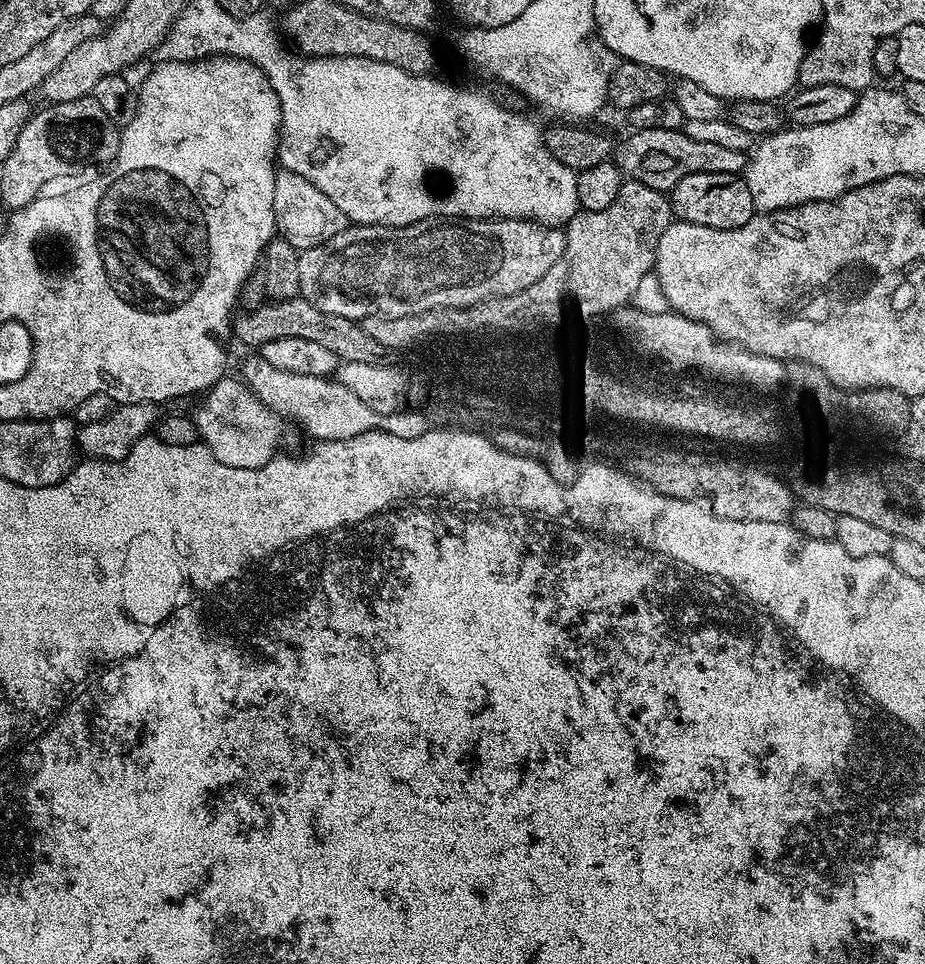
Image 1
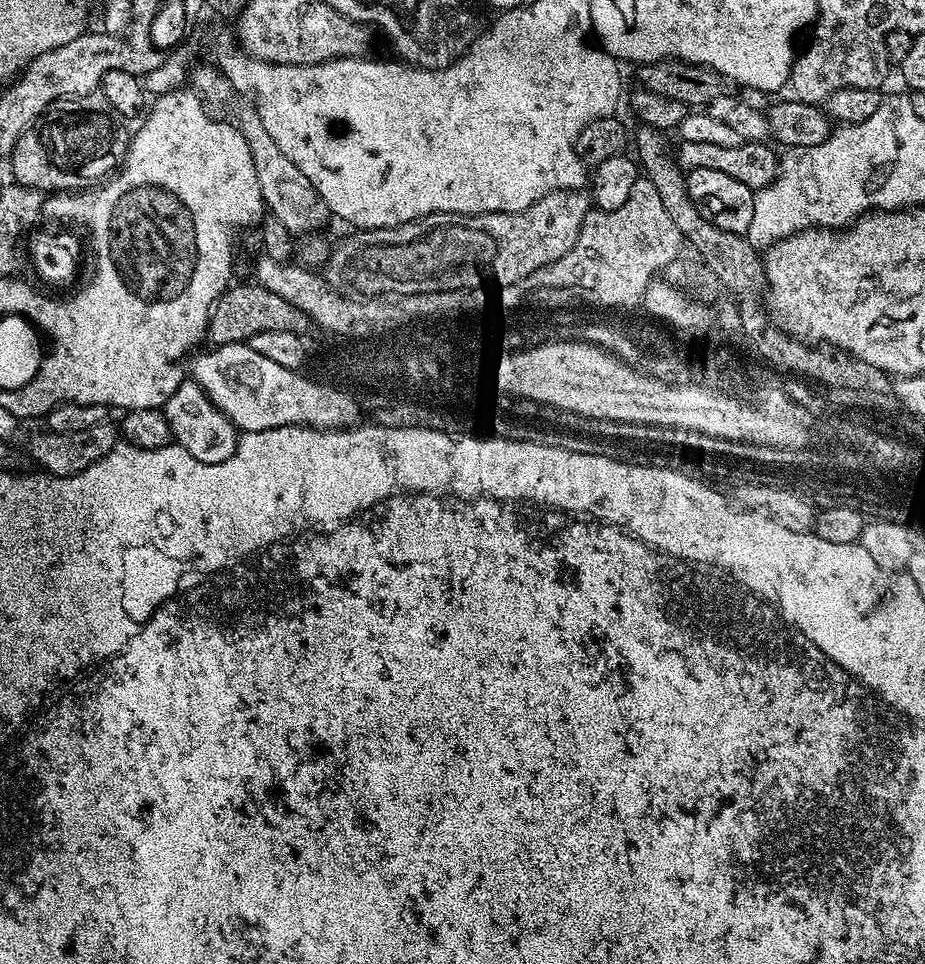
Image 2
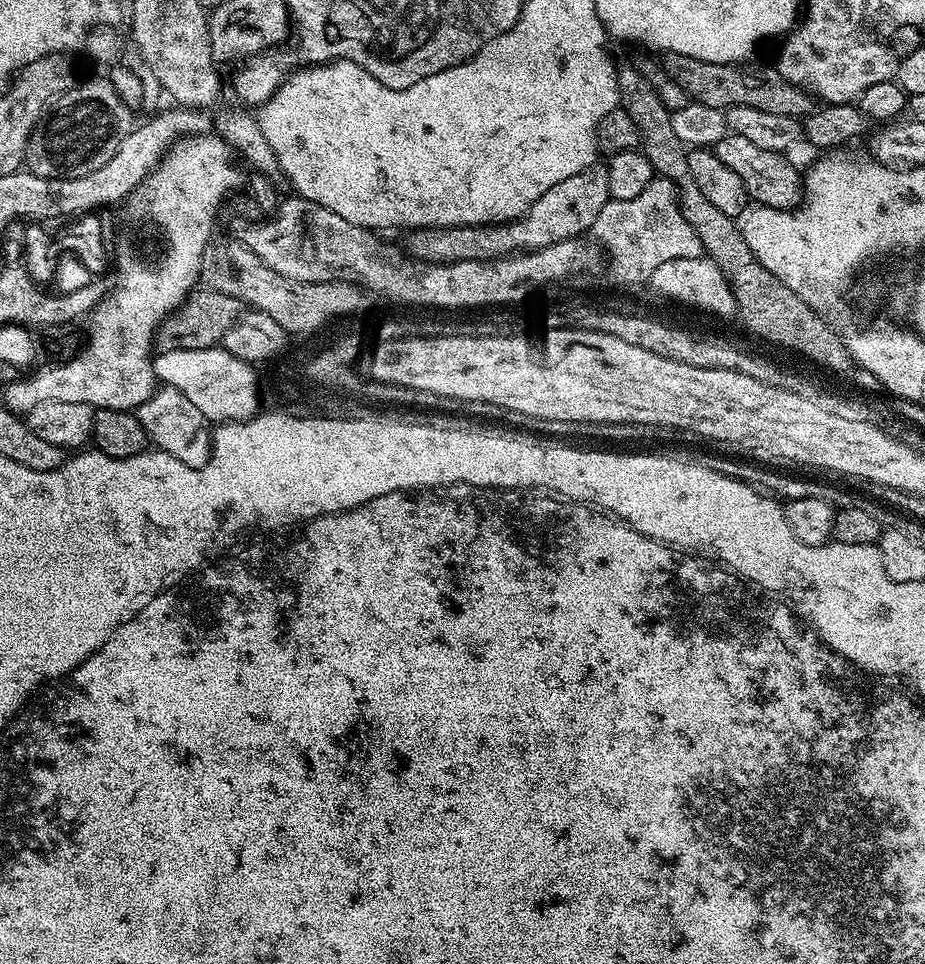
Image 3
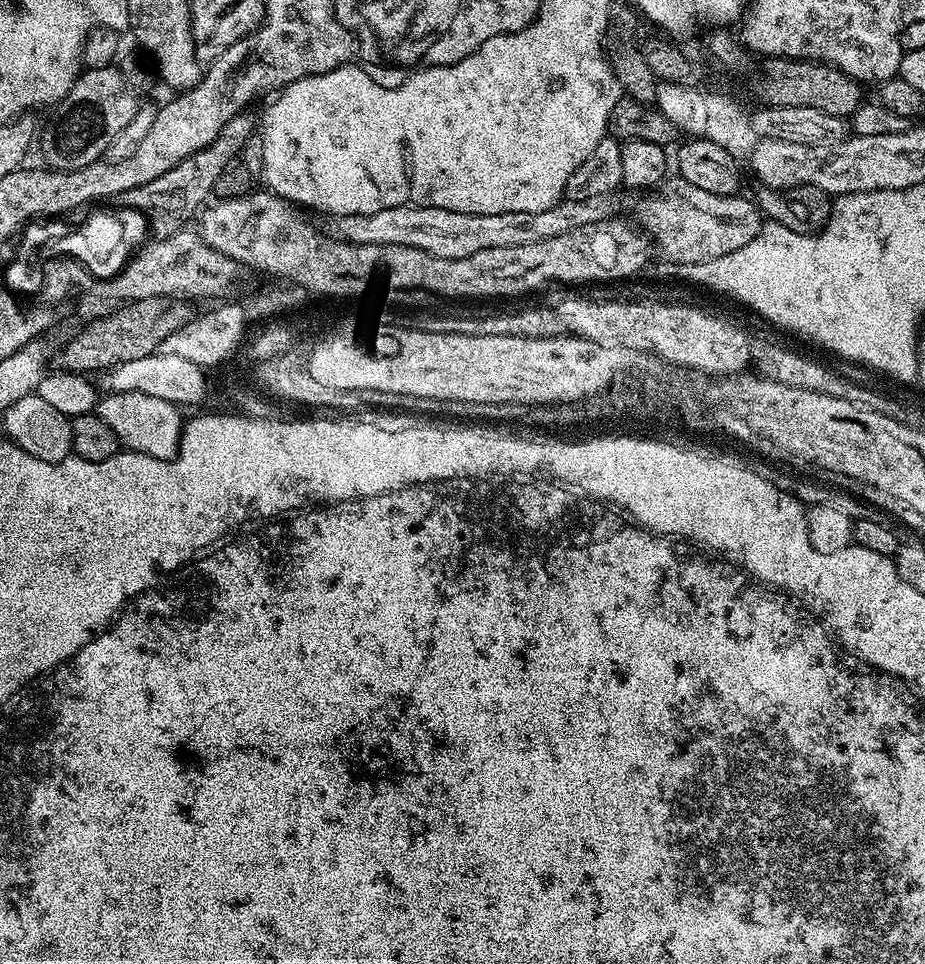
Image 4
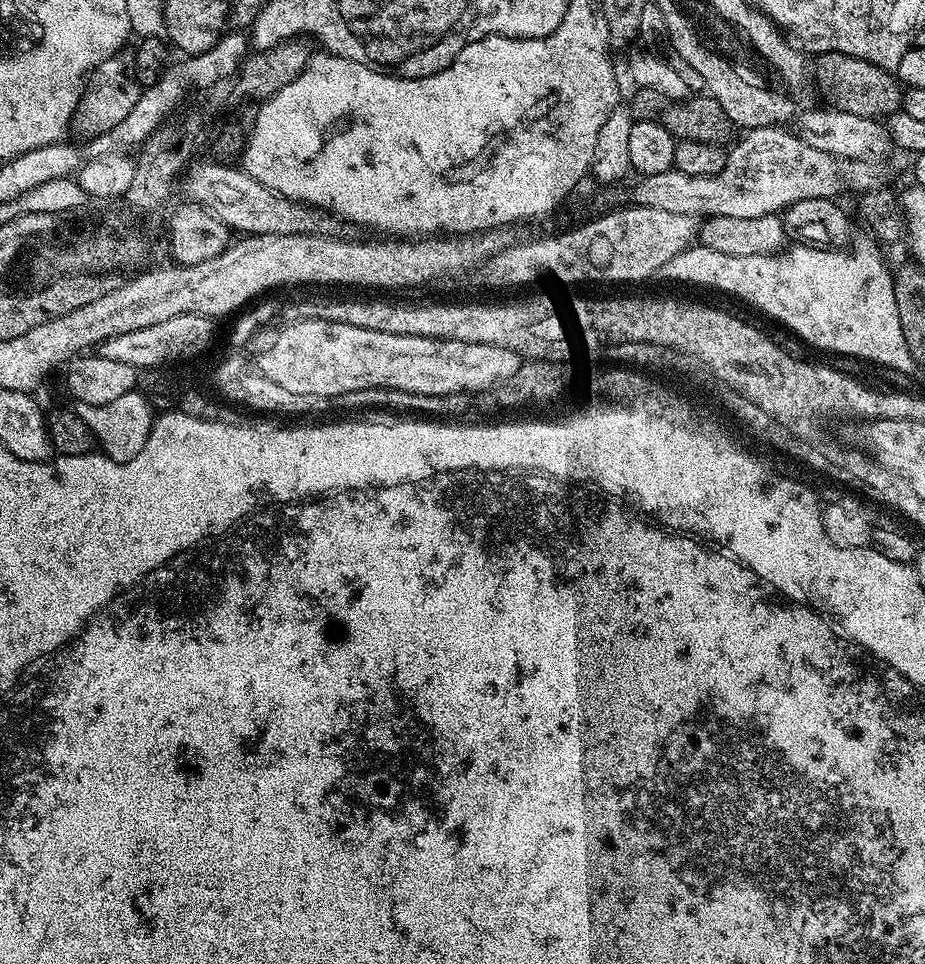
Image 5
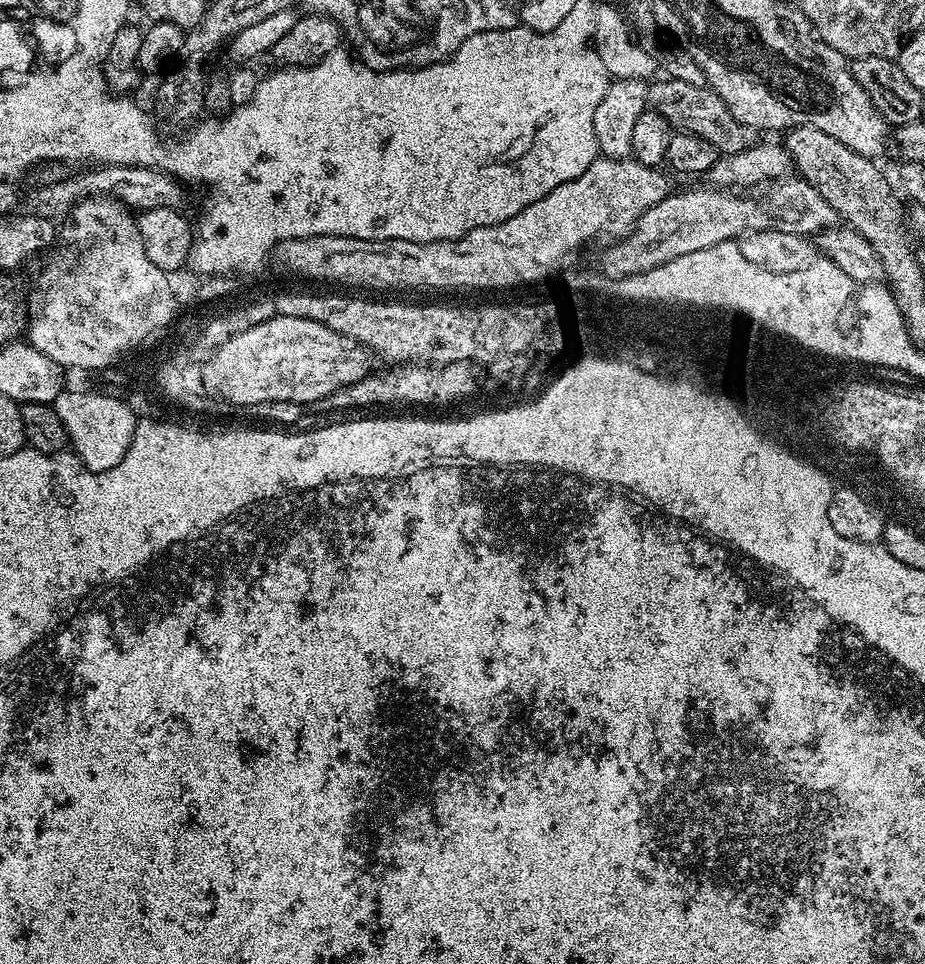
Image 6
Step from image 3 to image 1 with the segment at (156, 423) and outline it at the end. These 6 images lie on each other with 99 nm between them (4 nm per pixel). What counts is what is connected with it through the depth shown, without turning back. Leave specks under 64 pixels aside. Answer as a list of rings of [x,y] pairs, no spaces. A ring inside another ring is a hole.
[[[239,379],[219,380],[203,393],[200,405],[194,411],[200,440],[218,464],[227,468],[261,468],[281,451],[286,420],[263,404]]]

